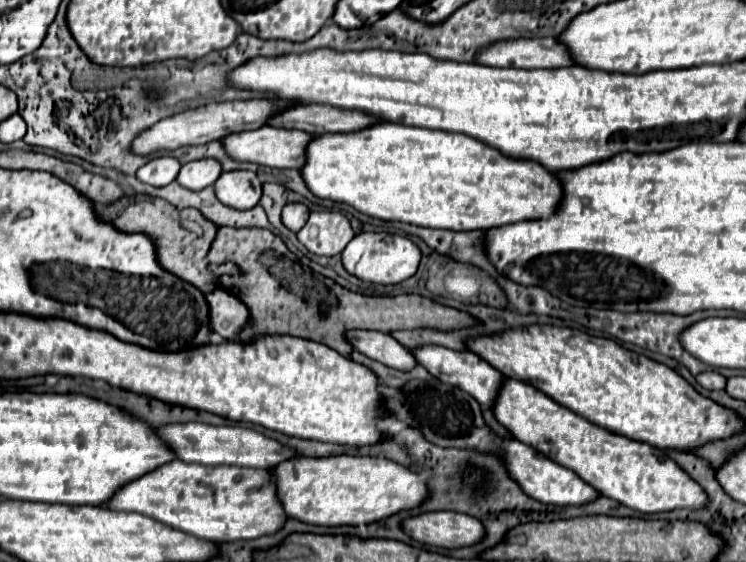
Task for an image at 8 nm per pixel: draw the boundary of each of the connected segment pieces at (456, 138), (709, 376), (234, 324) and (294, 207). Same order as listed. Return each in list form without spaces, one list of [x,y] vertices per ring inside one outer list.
[[[390,121],[378,123],[378,125],[362,129],[362,131],[354,131],[354,133],[326,133],[326,135],[316,137],[314,141],[310,141],[310,145],[306,149],[306,165],[302,167],[302,175],[304,175],[304,181],[308,183],[310,191],[316,197],[348,203],[354,209],[358,209],[360,213],[366,213],[366,215],[382,219],[382,221],[402,221],[402,223],[412,223],[418,227],[450,229],[450,231],[488,231],[488,229],[512,225],[518,221],[536,221],[542,217],[550,217],[554,213],[554,209],[558,209],[562,195],[564,195],[560,179],[554,173],[546,173],[546,169],[542,169],[542,165],[534,165],[534,161],[506,161],[506,157],[502,157],[500,153],[494,153],[494,149],[486,149],[486,145],[482,145],[482,141],[474,141],[472,137],[462,137],[460,133],[438,133],[432,129],[410,129],[404,125],[390,125]]]
[[[704,371],[700,375],[696,375],[696,381],[704,387],[704,389],[724,389],[726,387],[726,377],[716,373],[716,371]]]
[[[220,287],[206,293],[206,301],[210,301],[210,329],[228,341],[234,341],[236,333],[248,323],[248,309],[236,295]]]
[[[290,203],[290,205],[286,205],[286,209],[282,209],[282,223],[290,231],[298,233],[298,229],[302,229],[302,225],[306,225],[308,213],[310,211],[304,203]]]

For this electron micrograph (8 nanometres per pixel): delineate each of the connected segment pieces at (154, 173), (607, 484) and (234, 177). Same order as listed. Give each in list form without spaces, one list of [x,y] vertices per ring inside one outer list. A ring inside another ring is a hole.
[[[164,155],[164,157],[156,157],[156,159],[148,161],[146,165],[142,165],[138,169],[136,177],[148,185],[162,187],[176,179],[176,175],[180,173],[180,167],[182,167],[182,163],[176,157]]]
[[[504,379],[498,391],[498,397],[492,405],[492,413],[496,421],[502,427],[506,427],[514,439],[538,449],[542,455],[550,457],[554,463],[562,467],[570,467],[584,483],[594,487],[602,497],[610,497],[630,509],[636,509],[640,513],[660,513],[660,511],[672,511],[672,509],[702,509],[708,501],[702,487],[696,481],[692,481],[670,457],[666,457],[664,451],[654,449],[648,443],[634,441],[624,435],[612,433],[604,427],[598,427],[590,423],[588,419],[572,413],[570,409],[558,405],[548,395],[540,393],[528,383],[522,383],[516,379]]]
[[[254,171],[222,173],[214,187],[218,199],[232,209],[252,209],[262,197],[262,183]]]

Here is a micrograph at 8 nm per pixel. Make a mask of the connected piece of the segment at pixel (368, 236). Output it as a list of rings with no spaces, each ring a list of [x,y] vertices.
[[[374,231],[374,233],[358,233],[344,249],[342,253],[342,263],[346,271],[356,275],[358,279],[370,281],[370,283],[382,283],[382,285],[394,285],[400,283],[408,277],[412,277],[418,269],[420,263],[420,249],[402,235],[392,235],[384,231]]]

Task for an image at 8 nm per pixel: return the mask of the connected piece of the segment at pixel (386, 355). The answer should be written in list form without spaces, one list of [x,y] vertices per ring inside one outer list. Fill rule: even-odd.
[[[354,331],[354,333],[346,333],[346,337],[350,337],[350,345],[354,351],[360,351],[370,359],[380,361],[386,367],[394,367],[400,371],[410,371],[412,367],[416,367],[412,353],[386,333]]]

